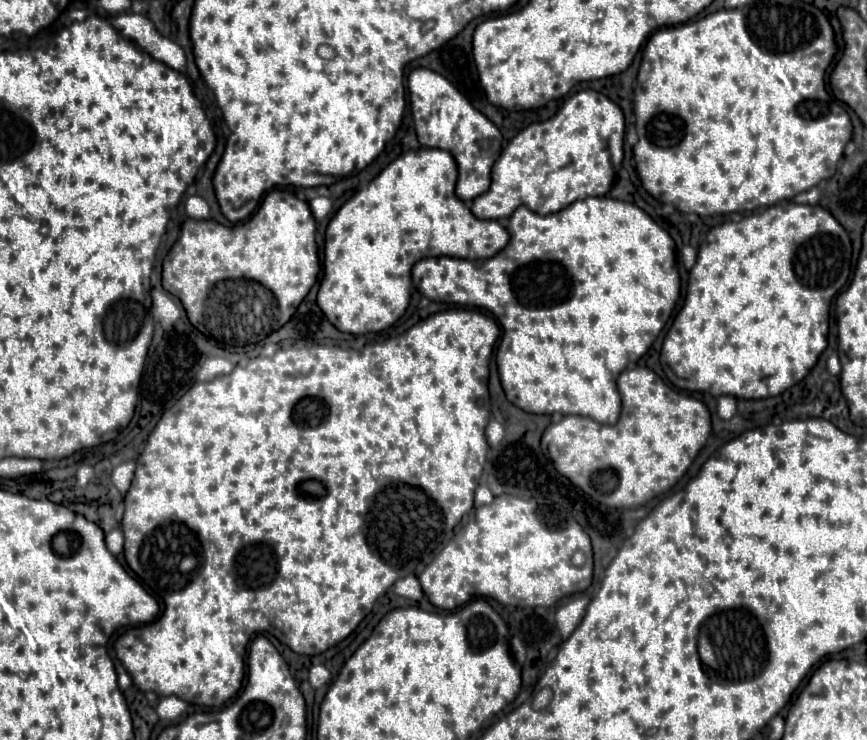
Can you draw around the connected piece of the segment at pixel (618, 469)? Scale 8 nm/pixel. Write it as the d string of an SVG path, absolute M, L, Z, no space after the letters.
M648 368L624 370L618 376L618 390L622 396L622 414L616 426L600 426L596 420L586 420L584 416L564 416L558 424L546 428L544 440L556 470L596 502L612 508L638 508L676 486L706 444L712 432L712 420L704 402L666 386Z

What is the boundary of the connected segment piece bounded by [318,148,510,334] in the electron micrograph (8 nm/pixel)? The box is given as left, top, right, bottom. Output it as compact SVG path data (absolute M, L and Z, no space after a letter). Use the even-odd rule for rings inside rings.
M438 148L410 150L396 158L378 178L374 178L366 190L354 194L330 220L326 230L326 260L324 278L318 290L318 306L326 318L342 332L370 334L390 328L410 304L412 266L430 256L452 256L468 260L486 260L500 252L510 236L500 224L486 224L472 216L470 208L456 196L458 166L450 152ZM410 210L420 210L408 216Z

